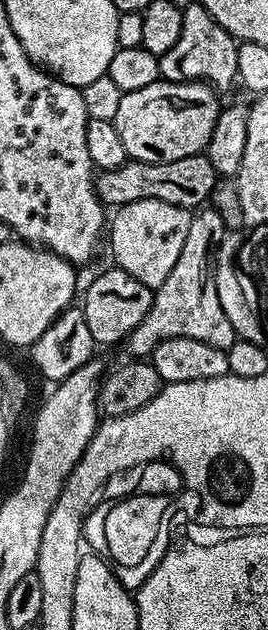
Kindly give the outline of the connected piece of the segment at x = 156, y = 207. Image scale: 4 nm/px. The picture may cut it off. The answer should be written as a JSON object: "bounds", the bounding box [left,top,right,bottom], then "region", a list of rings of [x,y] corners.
{"bounds":[109,200,193,288],"region":[[[137,200],[133,204],[125,204],[114,211],[109,218],[109,238],[111,234],[111,254],[115,257],[114,265],[120,270],[129,272],[133,280],[141,280],[141,284],[158,288],[165,284],[165,276],[173,272],[173,264],[177,264],[177,256],[185,248],[185,236],[189,236],[189,224],[193,217],[192,211],[165,204],[165,200]]]}

